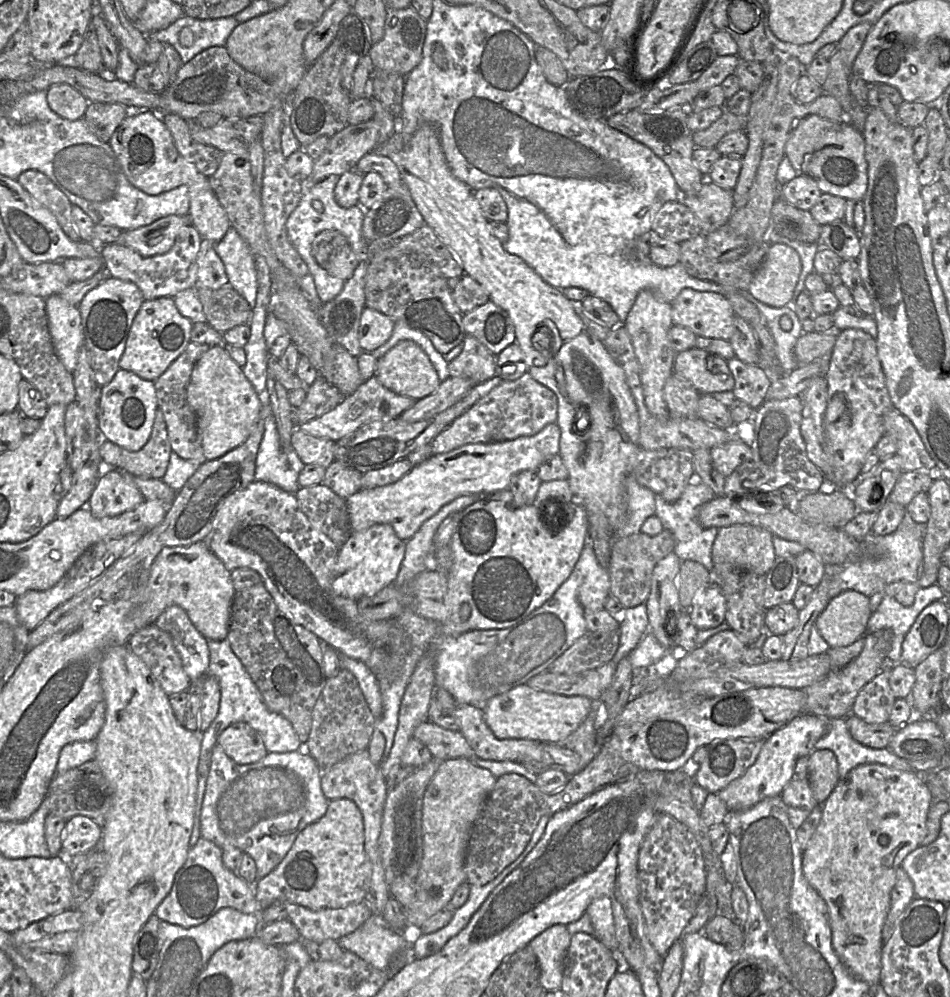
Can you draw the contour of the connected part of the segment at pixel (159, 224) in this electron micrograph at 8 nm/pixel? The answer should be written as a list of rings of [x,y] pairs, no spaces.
[[[170,215],[162,217],[149,225],[124,230],[115,243],[130,247],[142,256],[164,254],[171,249],[180,230],[186,225],[192,225],[189,216]]]

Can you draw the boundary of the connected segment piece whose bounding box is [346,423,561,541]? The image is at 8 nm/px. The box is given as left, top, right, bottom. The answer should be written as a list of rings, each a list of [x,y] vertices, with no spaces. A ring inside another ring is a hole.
[[[556,423],[546,425],[532,436],[493,443],[466,444],[447,453],[431,456],[398,481],[372,489],[361,489],[346,499],[351,531],[362,531],[374,524],[389,524],[397,536],[407,541],[443,506],[460,496],[490,495],[509,488],[512,478],[522,471],[536,471],[546,459],[559,455],[561,430]]]

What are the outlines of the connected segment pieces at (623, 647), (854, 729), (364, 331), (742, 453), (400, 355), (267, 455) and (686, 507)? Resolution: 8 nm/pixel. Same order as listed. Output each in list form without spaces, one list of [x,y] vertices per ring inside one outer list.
[[[646,604],[626,609],[620,623],[619,647],[611,662],[615,663],[627,657],[649,632]]]
[[[850,714],[845,719],[853,739],[870,748],[887,748],[889,741],[897,730],[889,722],[880,724],[867,723],[853,714]]]
[[[364,308],[359,324],[359,344],[364,352],[372,352],[382,346],[392,335],[395,322],[388,316]]]
[[[733,439],[710,450],[714,468],[724,477],[738,466],[752,461],[752,451],[742,439]]]
[[[410,340],[398,342],[377,359],[375,377],[385,388],[415,401],[433,394],[441,383],[427,354]]]
[[[270,415],[264,421],[264,433],[255,462],[255,481],[275,485],[289,493],[300,488],[298,475],[305,464],[293,448],[283,450],[274,418]]]
[[[695,480],[684,490],[681,497],[673,504],[661,496],[655,496],[656,515],[663,528],[669,530],[675,538],[674,552],[681,561],[695,561],[702,564],[709,572],[713,571],[712,546],[719,528],[704,528],[698,522],[700,507],[715,497],[712,489],[701,481]]]

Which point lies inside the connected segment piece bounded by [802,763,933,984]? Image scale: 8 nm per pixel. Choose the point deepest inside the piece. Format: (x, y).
(875, 816)

